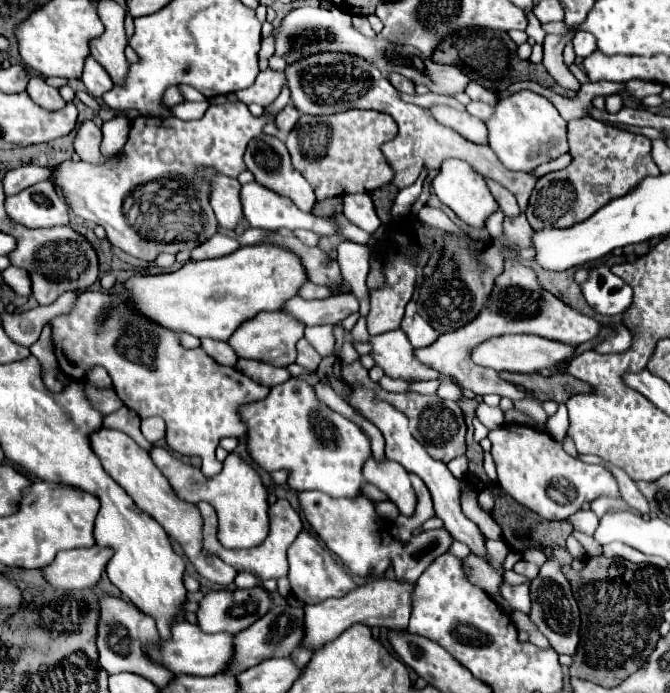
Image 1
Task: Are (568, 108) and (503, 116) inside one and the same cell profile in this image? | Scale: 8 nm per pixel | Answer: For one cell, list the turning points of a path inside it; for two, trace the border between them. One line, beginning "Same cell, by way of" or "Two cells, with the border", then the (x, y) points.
Two cells, with the border (497, 100), (507, 99), (518, 91), (530, 90), (546, 97), (556, 107), (562, 119), (567, 122)

